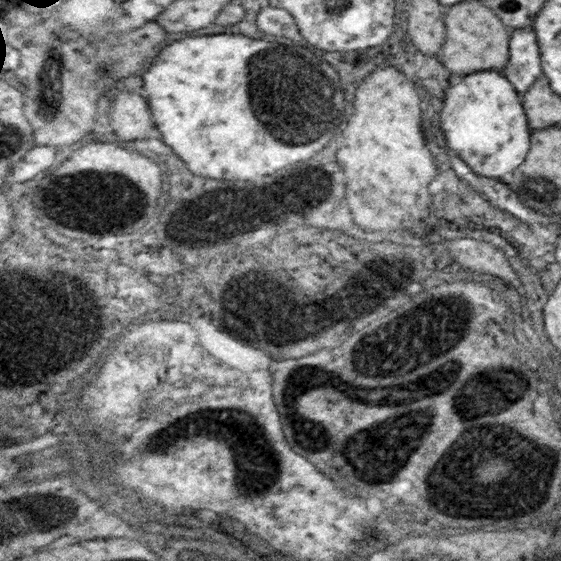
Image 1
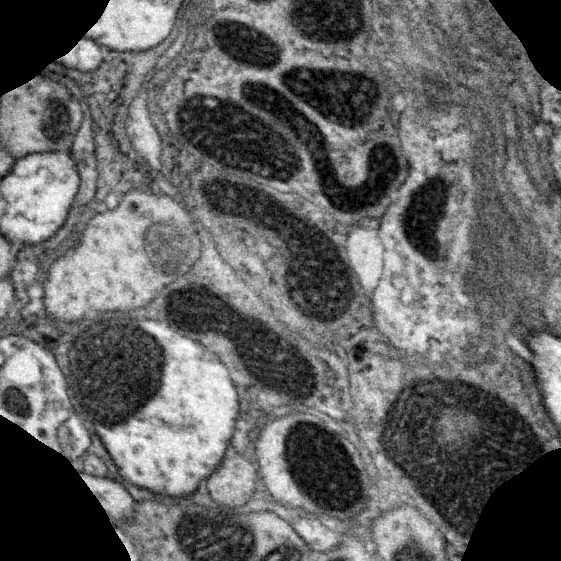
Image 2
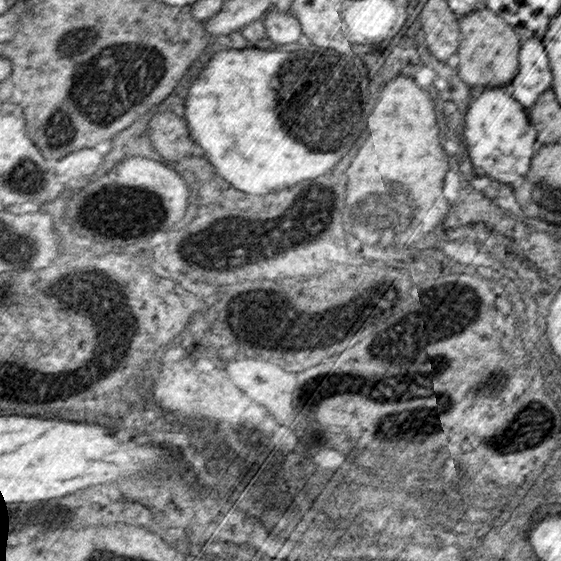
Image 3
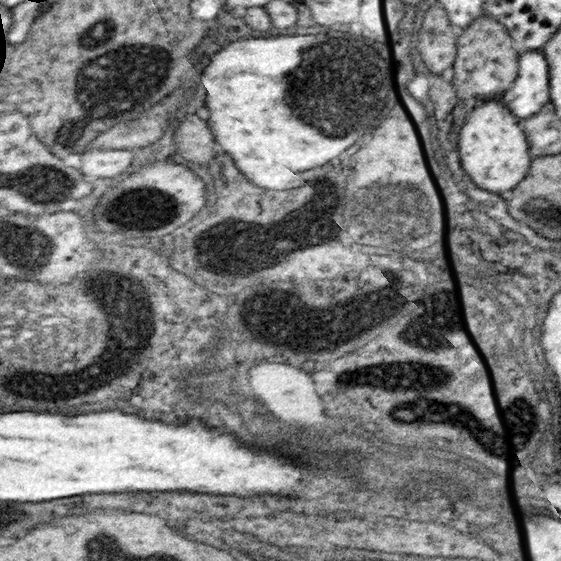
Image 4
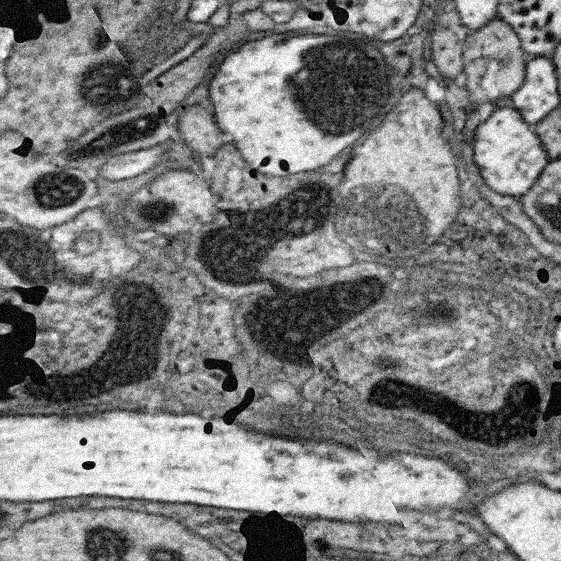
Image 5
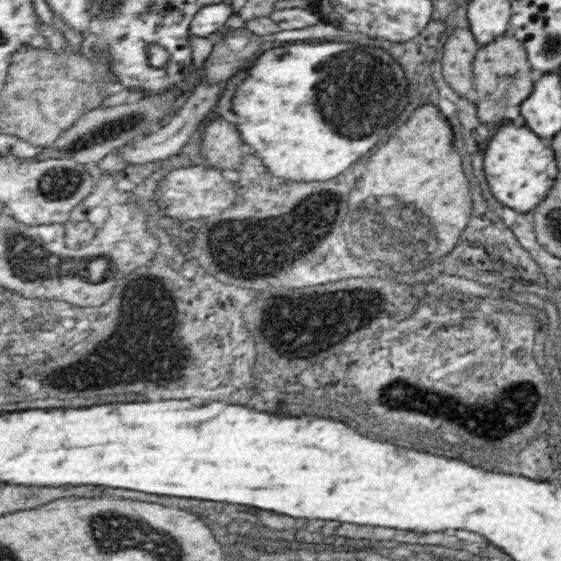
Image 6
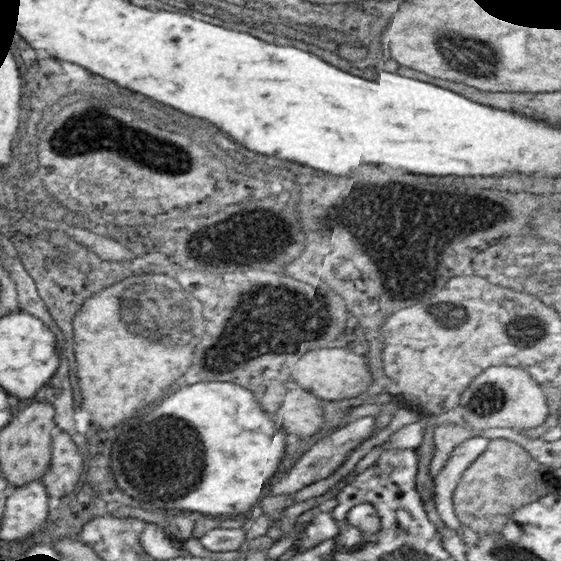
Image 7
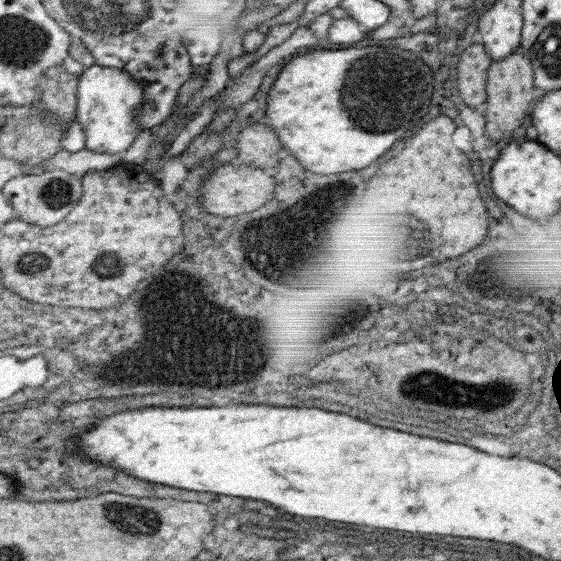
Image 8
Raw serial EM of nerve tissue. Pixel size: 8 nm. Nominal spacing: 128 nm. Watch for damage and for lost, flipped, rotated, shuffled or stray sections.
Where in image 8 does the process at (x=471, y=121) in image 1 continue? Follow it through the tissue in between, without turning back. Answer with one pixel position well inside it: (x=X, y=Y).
(x=533, y=180)

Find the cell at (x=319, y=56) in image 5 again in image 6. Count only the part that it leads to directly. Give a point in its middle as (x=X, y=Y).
(x=310, y=110)

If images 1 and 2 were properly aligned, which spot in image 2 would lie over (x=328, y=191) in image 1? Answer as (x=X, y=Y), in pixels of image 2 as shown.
(x=180, y=296)

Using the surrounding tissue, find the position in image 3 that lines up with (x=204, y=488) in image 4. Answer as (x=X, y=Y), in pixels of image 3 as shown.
(x=196, y=491)

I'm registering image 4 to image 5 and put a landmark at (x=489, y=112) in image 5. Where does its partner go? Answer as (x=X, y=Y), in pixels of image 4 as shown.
(x=482, y=116)

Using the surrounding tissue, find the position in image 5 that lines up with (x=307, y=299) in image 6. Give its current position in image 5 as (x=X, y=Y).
(x=302, y=291)

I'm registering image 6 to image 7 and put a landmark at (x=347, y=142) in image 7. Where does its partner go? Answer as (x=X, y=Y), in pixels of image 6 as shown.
(x=236, y=434)

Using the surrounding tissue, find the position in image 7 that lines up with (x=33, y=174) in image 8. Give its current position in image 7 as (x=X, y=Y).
(x=509, y=419)

